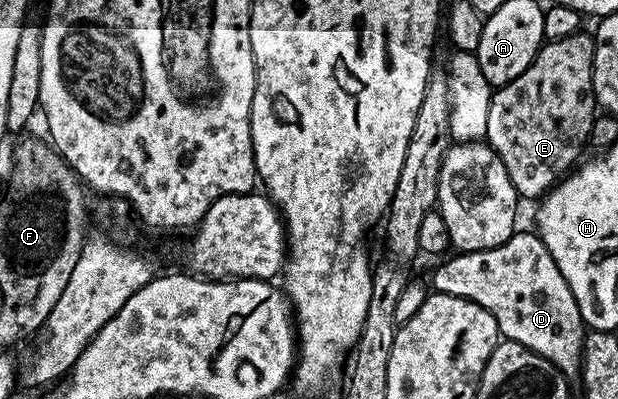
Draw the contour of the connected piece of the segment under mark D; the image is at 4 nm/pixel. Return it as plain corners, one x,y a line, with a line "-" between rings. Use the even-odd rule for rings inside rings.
515,231
507,241
500,243
500,247
471,253
455,252
450,256
445,258
447,261
443,265
435,267
430,277
433,292
463,297
484,307
484,311
496,319
499,334
505,340
520,343
548,359
548,363
567,379
581,374
582,348
588,326
582,321
568,279
560,275
556,259
552,259
537,232

